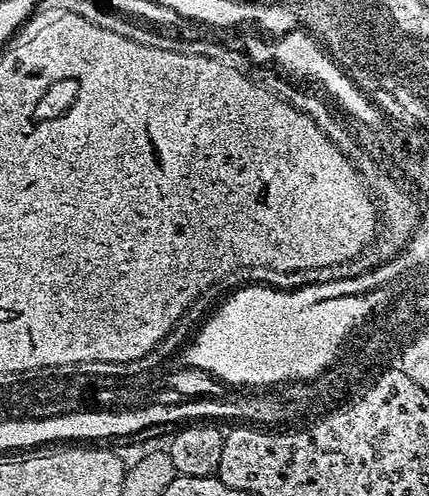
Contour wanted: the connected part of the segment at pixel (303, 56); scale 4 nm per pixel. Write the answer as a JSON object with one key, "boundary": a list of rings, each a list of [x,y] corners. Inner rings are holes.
{"boundary":[[[299,27],[277,37],[259,37],[260,39],[252,41],[247,47],[244,47],[245,56],[250,63],[252,61],[258,65],[274,65],[288,73],[321,83],[328,92],[336,95],[336,101],[344,112],[355,118],[362,117],[364,113],[367,113],[367,108],[372,102],[371,98],[349,78],[333,58],[333,54],[329,50],[324,51],[315,37],[304,29]]]}

